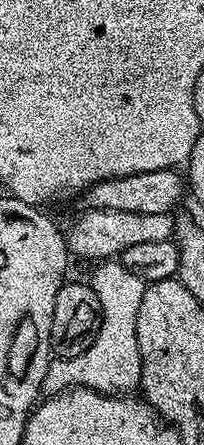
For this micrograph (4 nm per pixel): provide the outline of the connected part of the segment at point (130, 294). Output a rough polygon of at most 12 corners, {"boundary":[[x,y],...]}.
{"boundary":[[118,260],[94,266],[97,339],[52,360],[42,392],[139,389],[137,311],[145,281]]}

